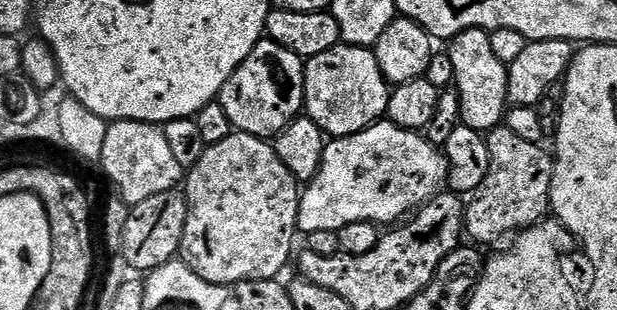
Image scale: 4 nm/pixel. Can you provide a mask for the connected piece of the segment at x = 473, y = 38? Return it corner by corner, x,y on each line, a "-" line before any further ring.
463,30
451,39
447,47
448,59
454,64
454,89
460,94
463,125
481,132
487,132
505,121
508,101
508,68
494,56
490,45
490,33
486,30

